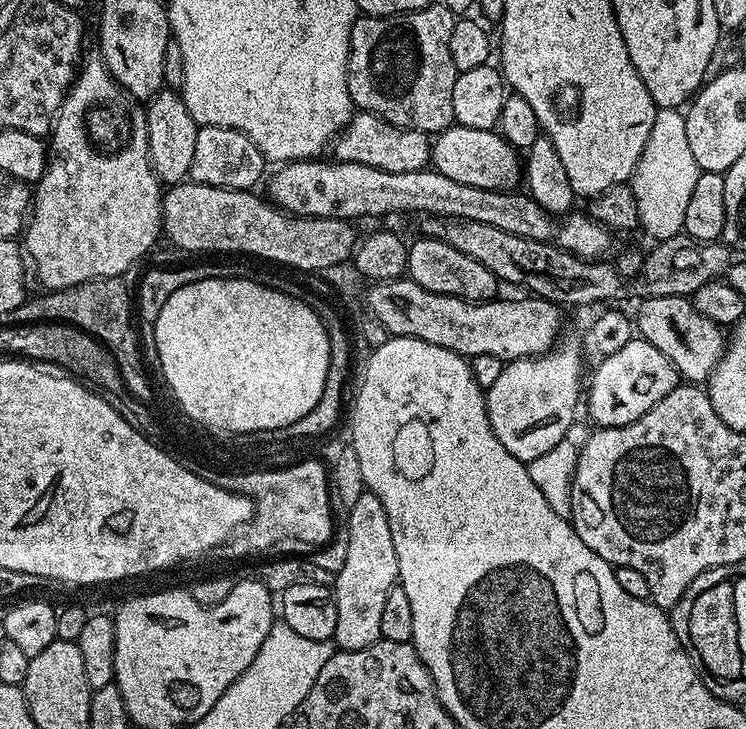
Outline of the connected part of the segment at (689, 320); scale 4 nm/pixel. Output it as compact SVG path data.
M667 296L666 298L647 298L640 308L640 313L635 313L634 328L639 339L650 342L657 350L662 350L666 358L676 367L677 373L688 382L704 382L711 376L714 366L722 358L726 347L726 332L721 325L710 322L692 305L691 299L686 296Z

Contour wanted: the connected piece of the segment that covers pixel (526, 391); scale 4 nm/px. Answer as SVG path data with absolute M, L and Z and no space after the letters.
M561 339L549 352L540 356L522 356L518 360L509 360L504 365L502 374L484 393L488 421L492 433L514 454L514 458L522 461L539 458L546 450L558 446L571 432L572 423L576 420L576 407L582 404L582 380L580 371L584 368L584 360L580 357L580 344L576 340Z

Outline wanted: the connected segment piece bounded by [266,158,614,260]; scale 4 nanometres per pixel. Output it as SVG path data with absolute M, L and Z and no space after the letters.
M324 158L311 160L293 160L285 163L267 181L266 196L272 204L284 212L294 216L313 216L314 218L338 218L356 222L359 216L388 216L391 212L428 212L432 218L447 218L450 220L469 220L470 222L486 222L498 230L506 230L506 234L514 234L531 240L554 241L557 248L565 252L581 256L584 260L598 260L607 257L612 248L613 233L609 232L583 211L572 210L559 219L547 212L532 197L520 190L486 190L478 186L466 186L462 182L454 182L454 178L446 178L446 174L435 170L422 172L383 172L374 166L366 166L358 162L331 162L327 164Z

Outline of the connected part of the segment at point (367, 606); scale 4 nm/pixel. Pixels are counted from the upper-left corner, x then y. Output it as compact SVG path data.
M365 490L362 498L354 502L354 510L346 517L348 523L348 549L344 552L344 561L335 573L334 595L338 610L338 626L334 626L334 644L339 651L353 652L381 639L382 609L386 602L386 594L397 587L400 571L398 570L398 554L394 554L394 538L390 534L390 522L386 518L386 510L376 495Z

